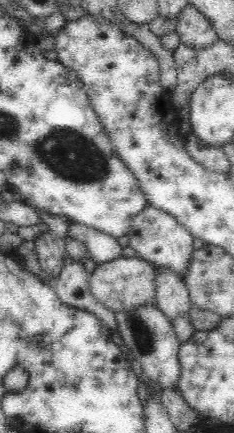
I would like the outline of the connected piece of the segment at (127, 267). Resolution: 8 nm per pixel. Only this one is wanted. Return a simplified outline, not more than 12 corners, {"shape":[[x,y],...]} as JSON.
{"shape":[[139,257],[95,264],[88,284],[111,311],[155,304],[156,268]]}

